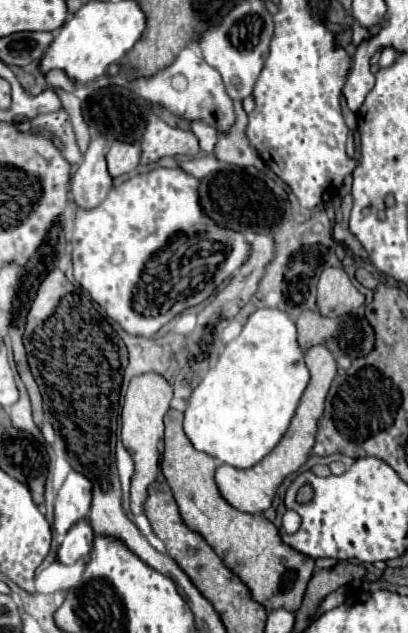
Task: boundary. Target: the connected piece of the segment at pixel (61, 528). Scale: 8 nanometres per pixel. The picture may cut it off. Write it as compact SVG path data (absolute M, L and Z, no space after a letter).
M71 471L59 493L55 497L53 529L57 535L65 535L75 523L87 517L91 507L91 483L87 477Z

